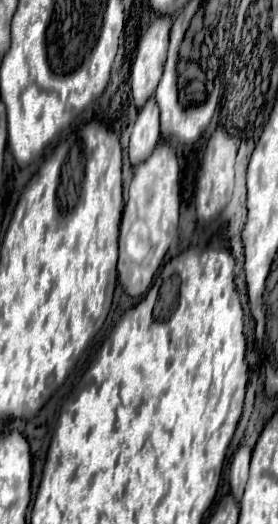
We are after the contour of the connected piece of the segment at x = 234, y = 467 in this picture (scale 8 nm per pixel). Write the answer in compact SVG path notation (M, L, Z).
M240 445L236 449L236 453L232 455L230 463L228 463L228 483L232 489L232 495L240 501L242 493L244 493L244 485L248 479L248 463L250 463L250 453L252 449L248 445Z

